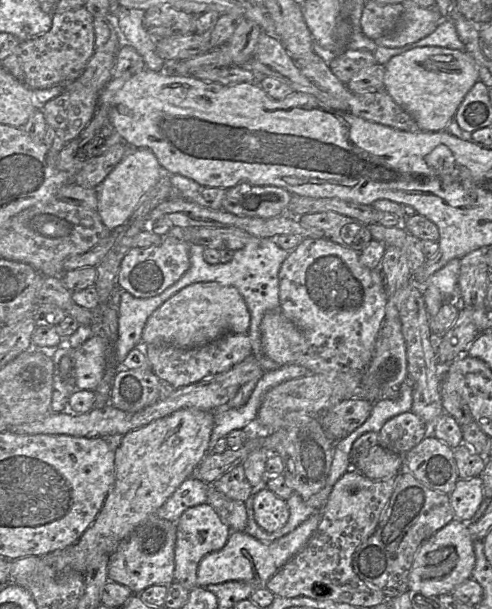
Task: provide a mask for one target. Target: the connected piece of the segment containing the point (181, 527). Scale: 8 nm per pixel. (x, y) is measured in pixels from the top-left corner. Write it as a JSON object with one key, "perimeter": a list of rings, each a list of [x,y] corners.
{"perimeter":[[[209,503],[188,508],[176,522],[176,544],[174,550],[174,581],[189,591],[197,585],[197,568],[204,556],[222,549],[229,535],[230,527],[225,524]]]}

